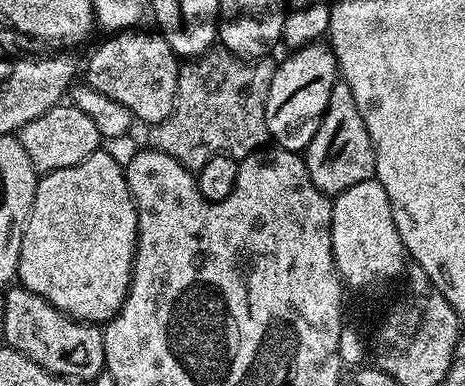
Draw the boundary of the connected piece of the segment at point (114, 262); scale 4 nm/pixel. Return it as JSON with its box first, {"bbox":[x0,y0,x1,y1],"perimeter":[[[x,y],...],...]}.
{"bbox":[16,149,138,325],"perimeter":[[[101,149],[94,152],[86,161],[78,165],[70,165],[66,169],[49,171],[39,176],[36,185],[36,196],[32,202],[32,214],[28,217],[28,223],[24,226],[24,236],[22,237],[22,249],[20,250],[20,260],[16,266],[19,286],[30,289],[30,293],[38,293],[47,303],[56,307],[63,315],[68,315],[72,319],[79,319],[82,323],[93,325],[103,325],[112,319],[122,309],[126,299],[128,286],[132,280],[132,262],[136,256],[136,230],[138,229],[138,213],[132,200],[132,194],[128,188],[128,182],[124,176],[124,167],[112,155],[107,155],[107,150]]]}

